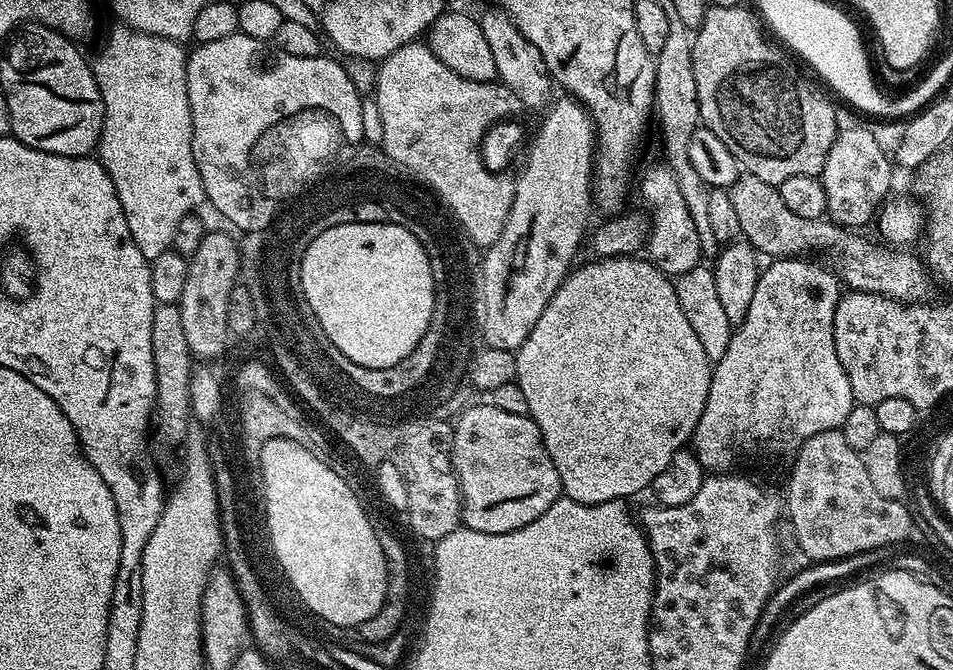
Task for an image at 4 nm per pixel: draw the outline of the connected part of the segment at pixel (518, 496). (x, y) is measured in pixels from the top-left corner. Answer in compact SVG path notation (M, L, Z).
M491 402L476 404L454 420L452 467L460 483L463 527L482 534L522 530L562 496L558 470L532 417L506 414Z

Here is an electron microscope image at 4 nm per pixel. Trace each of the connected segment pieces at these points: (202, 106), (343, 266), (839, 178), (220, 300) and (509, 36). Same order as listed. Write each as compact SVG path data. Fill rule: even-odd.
M235 32L230 38L218 38L218 42L206 42L193 47L188 52L186 66L186 90L190 98L190 118L192 119L192 153L198 166L198 174L202 178L204 195L207 203L220 216L225 216L236 228L251 229L248 220L248 148L252 148L252 140L276 120L276 116L284 116L284 112L296 112L296 108L304 108L304 104L324 104L324 108L332 108L336 116L340 116L340 124L344 124L344 132L352 136L358 145L363 141L362 134L362 99L361 92L350 82L347 67L343 63L331 60L327 54L314 58L294 58L277 55L271 64L264 57L261 41L250 38L246 34Z
M346 224L318 234L301 258L301 284L326 337L346 358L364 367L394 367L418 346L432 318L435 286L430 262L423 246L402 226Z
M848 124L837 131L834 142L830 146L830 154L826 154L824 170L820 173L819 179L824 183L826 190L827 215L831 217L840 227L849 230L860 230L863 224L873 223L874 217L879 213L883 203L888 199L892 188L893 161L884 153L880 140L868 128L860 124Z
M205 231L202 244L190 258L188 266L188 277L186 278L186 290L182 290L180 299L180 313L182 314L182 330L186 330L186 342L190 346L193 357L196 357L200 350L204 355L200 358L204 362L214 362L220 360L224 344L228 343L228 323L226 322L226 305L230 303L230 290L238 282L236 276L240 273L240 249L237 241L232 241L224 232Z
M489 6L484 13L479 13L478 19L482 34L486 34L486 42L490 42L490 54L494 54L499 83L509 88L525 109L547 109L554 96L554 81L548 75L548 67L542 54L538 54L538 46L524 37L522 30L518 30L516 23L501 8Z

